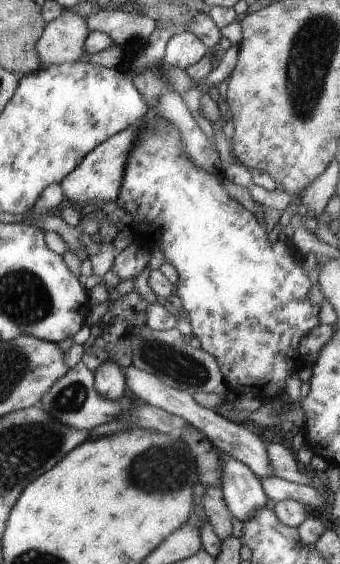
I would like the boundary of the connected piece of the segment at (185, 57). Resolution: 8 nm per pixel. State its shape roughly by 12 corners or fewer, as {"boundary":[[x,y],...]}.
{"boundary":[[183,30],[166,42],[161,62],[185,70],[210,51]]}

